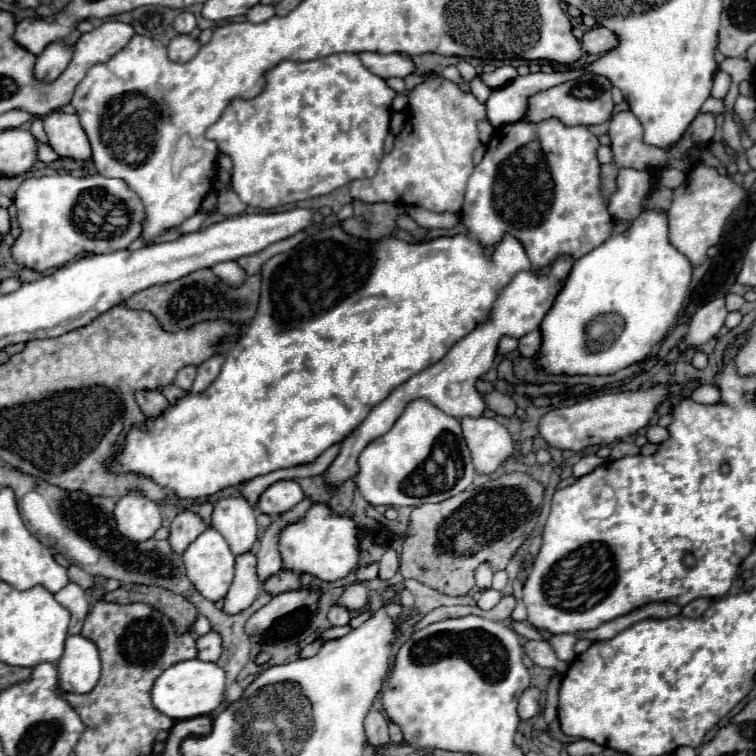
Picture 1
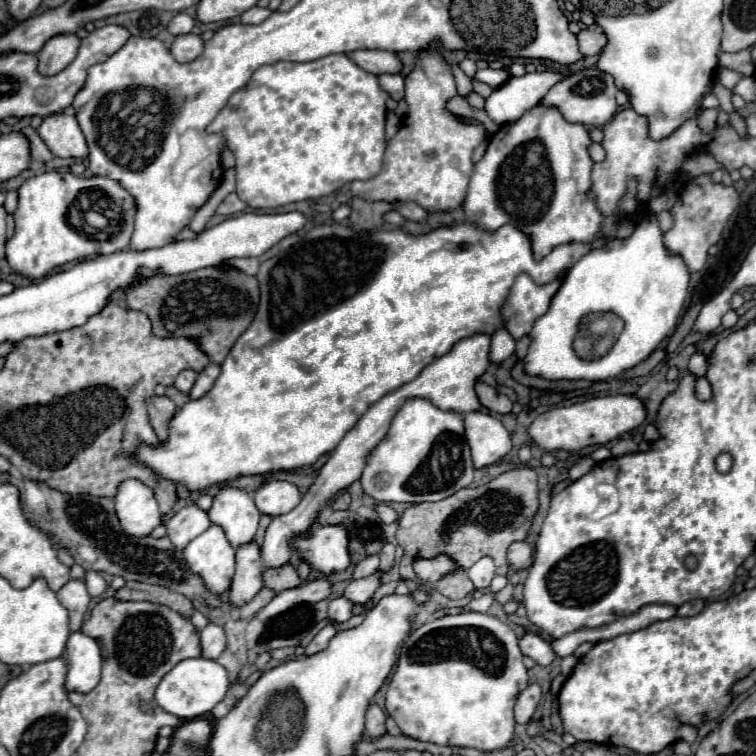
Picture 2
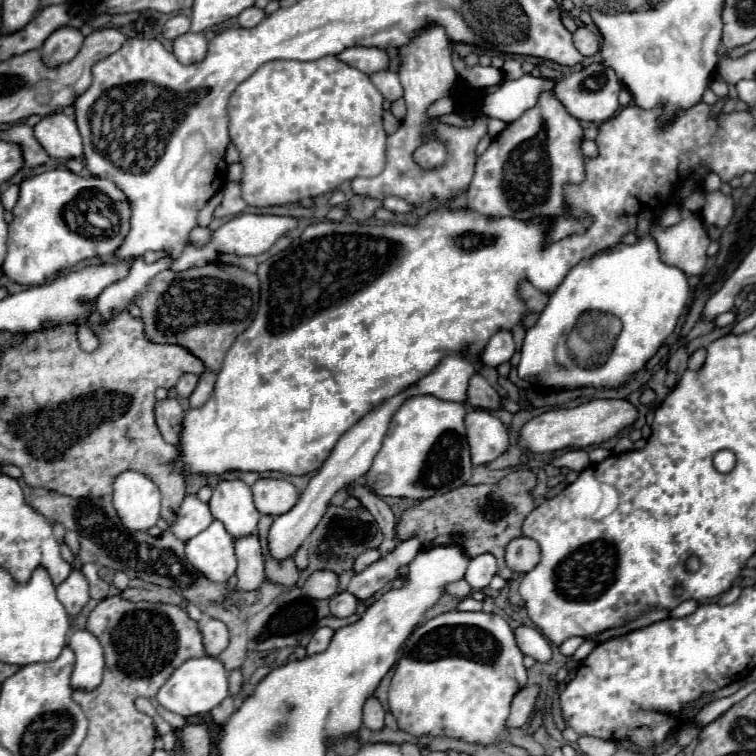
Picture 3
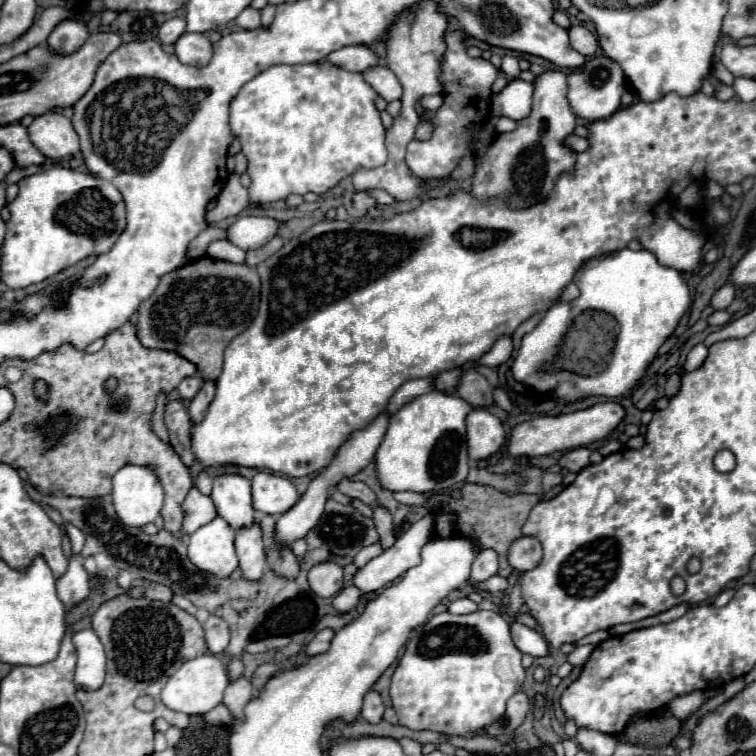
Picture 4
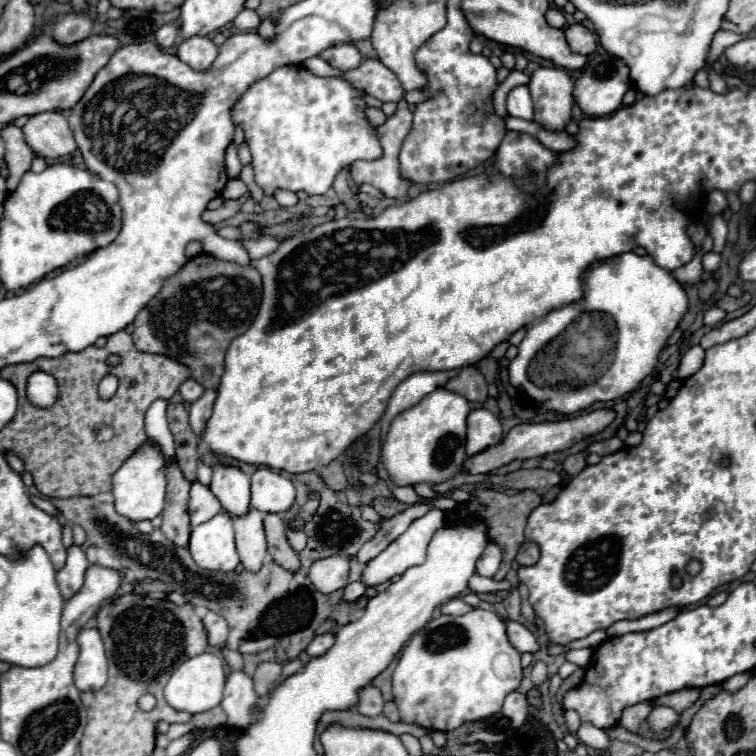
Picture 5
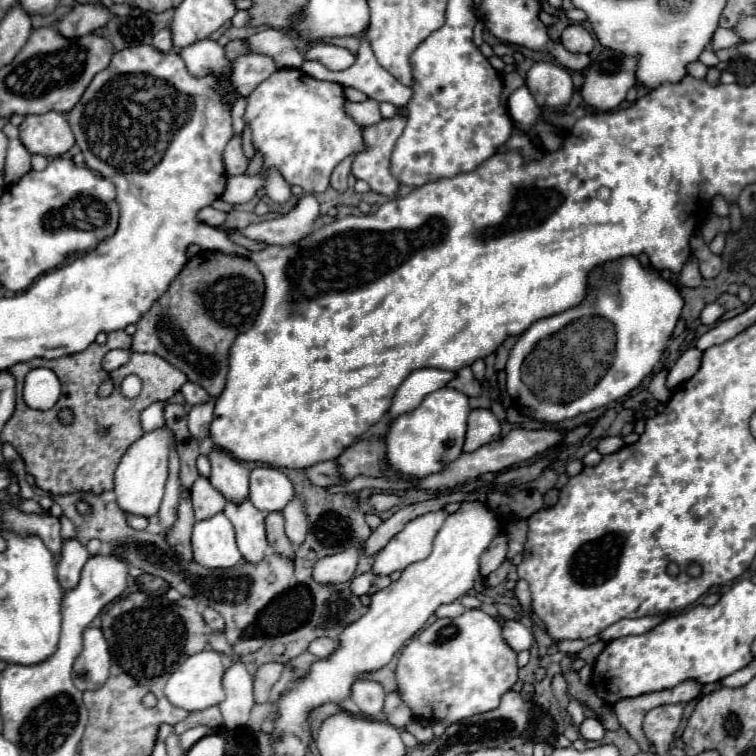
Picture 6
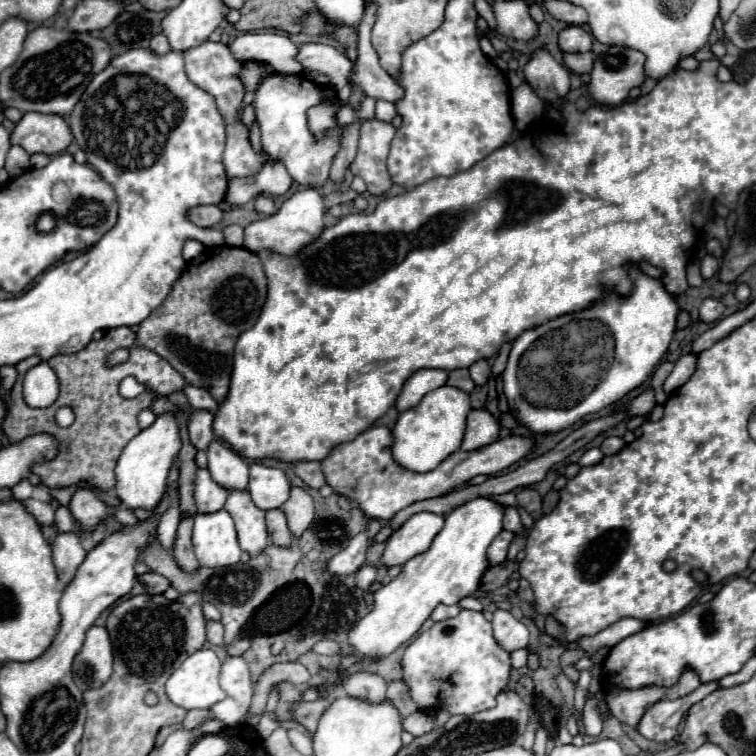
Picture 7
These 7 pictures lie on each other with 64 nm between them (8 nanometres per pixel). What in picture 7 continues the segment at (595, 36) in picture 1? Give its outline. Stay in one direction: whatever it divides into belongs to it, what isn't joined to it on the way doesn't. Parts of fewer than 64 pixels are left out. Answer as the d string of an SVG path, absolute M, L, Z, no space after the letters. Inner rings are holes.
M568 26L560 32L558 44L562 52L590 52L592 36L582 26Z

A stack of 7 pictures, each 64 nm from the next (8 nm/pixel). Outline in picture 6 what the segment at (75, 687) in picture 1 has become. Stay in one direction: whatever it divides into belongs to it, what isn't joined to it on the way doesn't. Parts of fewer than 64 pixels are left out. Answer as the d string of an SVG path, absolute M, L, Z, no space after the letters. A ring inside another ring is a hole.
M86 628L82 636L84 648L74 662L72 680L78 690L96 690L108 678L110 654L100 628Z

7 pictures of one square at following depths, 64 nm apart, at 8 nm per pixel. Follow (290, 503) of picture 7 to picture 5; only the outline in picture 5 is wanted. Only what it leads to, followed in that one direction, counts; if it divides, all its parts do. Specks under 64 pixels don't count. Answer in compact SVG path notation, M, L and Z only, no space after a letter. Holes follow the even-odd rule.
M288 528L288 542L290 542L290 546L296 550L296 552L302 552L304 548L306 548L306 532L304 530L298 530L298 532L292 532L290 528Z

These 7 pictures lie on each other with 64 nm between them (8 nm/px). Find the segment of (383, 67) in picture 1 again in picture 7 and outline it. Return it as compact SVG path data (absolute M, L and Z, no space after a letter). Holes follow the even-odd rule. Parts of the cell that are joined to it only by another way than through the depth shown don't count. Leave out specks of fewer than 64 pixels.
M302 44L298 50L298 60L304 68L312 68L330 76L332 88L346 86L348 72L352 70L350 58L346 58L342 50L328 44Z

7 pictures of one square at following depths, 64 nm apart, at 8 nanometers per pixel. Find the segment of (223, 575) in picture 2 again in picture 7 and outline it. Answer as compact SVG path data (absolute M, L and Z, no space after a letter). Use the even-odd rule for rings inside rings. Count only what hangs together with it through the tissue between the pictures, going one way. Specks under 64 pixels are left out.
M226 510L214 514L196 514L192 544L198 564L206 568L232 566L240 562L242 556L234 522Z

